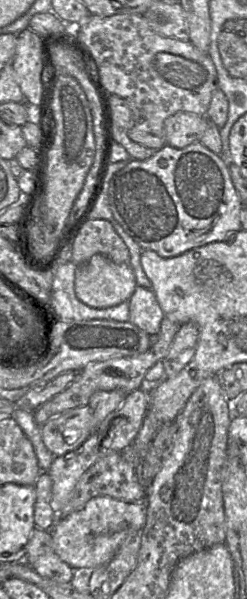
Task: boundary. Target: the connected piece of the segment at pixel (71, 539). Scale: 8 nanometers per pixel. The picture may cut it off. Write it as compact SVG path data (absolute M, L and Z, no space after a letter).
M110 496L90 499L84 507L58 518L51 529L53 549L74 570L94 569L109 562L129 536L141 534L147 517L146 501L125 502Z

